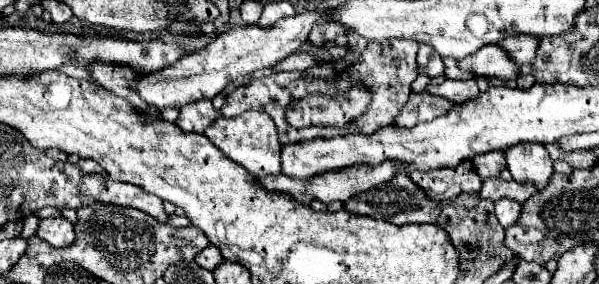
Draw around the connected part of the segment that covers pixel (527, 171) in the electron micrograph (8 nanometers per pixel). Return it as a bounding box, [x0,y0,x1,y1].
[506,144,554,192]

